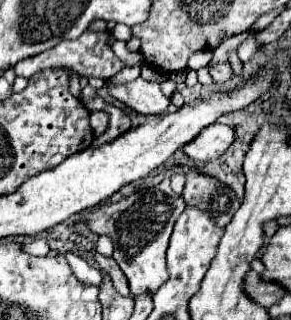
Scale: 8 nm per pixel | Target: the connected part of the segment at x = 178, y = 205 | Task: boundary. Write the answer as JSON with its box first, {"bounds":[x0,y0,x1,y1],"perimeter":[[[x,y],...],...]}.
{"bounds":[83,178,185,296],"perimeter":[[[165,178],[161,184],[149,188],[149,190],[139,190],[131,194],[129,198],[109,204],[101,210],[83,212],[83,220],[89,222],[89,228],[95,234],[107,234],[113,240],[119,236],[119,214],[121,214],[121,244],[119,244],[119,254],[127,252],[127,264],[119,264],[123,274],[129,280],[129,288],[133,296],[139,296],[143,292],[155,292],[165,280],[167,280],[167,268],[165,268],[165,252],[169,244],[169,236],[173,230],[175,220],[179,214],[185,210],[185,202],[181,196],[173,194],[169,180]]]}

